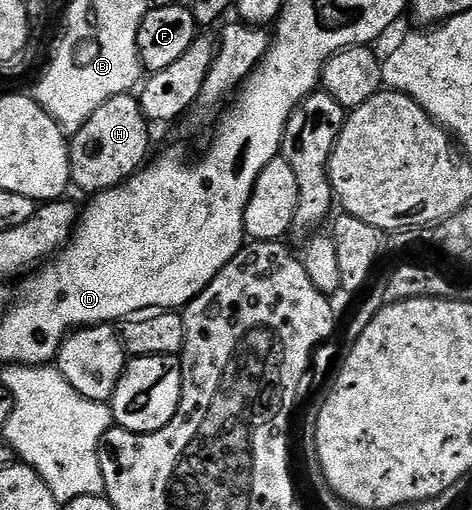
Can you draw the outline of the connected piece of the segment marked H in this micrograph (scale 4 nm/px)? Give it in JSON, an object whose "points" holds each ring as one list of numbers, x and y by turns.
{"points":[[134,95,109,98,109,102,97,106,89,122,76,130,69,140,72,185,87,192,86,194,104,192,123,185,144,167,148,159,147,151,151,148,150,130,152,131,149,122]]}

